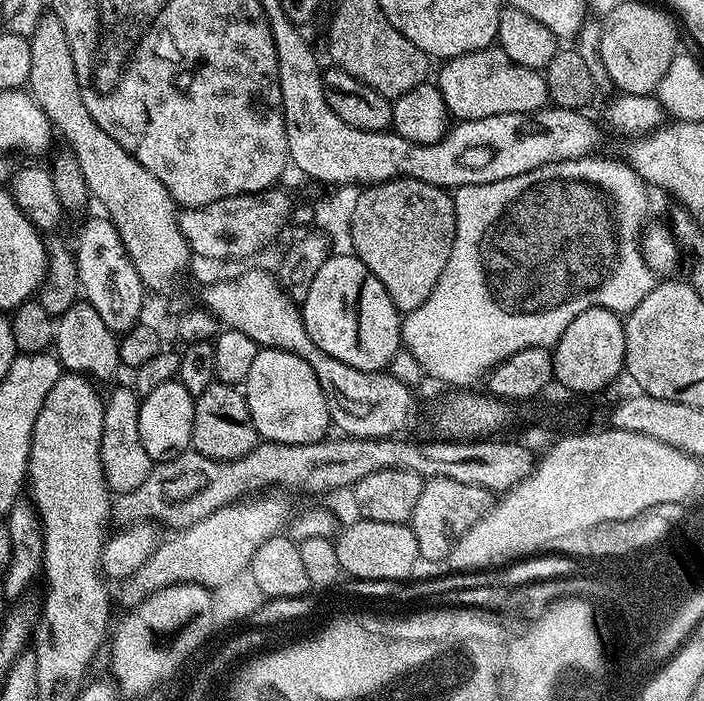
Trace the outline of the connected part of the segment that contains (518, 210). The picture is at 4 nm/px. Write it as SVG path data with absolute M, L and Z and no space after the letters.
M600 154L579 156L573 160L555 160L544 166L538 166L526 174L518 174L514 178L506 178L502 182L489 184L467 184L455 189L452 201L456 215L456 229L454 230L454 246L450 250L450 258L442 276L434 286L430 298L422 302L412 312L403 317L400 325L400 338L403 347L414 358L418 358L418 366L422 366L425 377L433 376L444 384L452 386L472 386L476 379L485 372L491 373L497 364L502 363L510 354L527 348L551 349L562 338L566 326L574 322L582 310L591 308L605 308L617 314L627 314L632 311L646 294L658 282L652 268L646 259L645 249L642 247L642 229L648 216L648 192L645 182L638 173L623 159L607 160Z

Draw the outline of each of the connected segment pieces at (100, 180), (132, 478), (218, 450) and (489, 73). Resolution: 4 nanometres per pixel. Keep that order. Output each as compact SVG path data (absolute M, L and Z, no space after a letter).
M45 14L30 38L30 78L26 88L47 114L53 129L64 135L63 143L78 158L89 193L104 203L103 211L118 230L145 289L152 294L167 293L167 288L174 287L176 279L187 270L190 257L188 240L180 229L178 205L146 166L126 154L126 150L90 118L90 110L86 110L82 102L66 30L62 30L62 22L54 15Z
M135 387L116 388L104 400L104 417L102 418L102 470L113 493L123 494L138 490L142 482L152 473L154 462L142 446L142 434L138 434L138 414L141 397Z
M213 382L202 394L195 397L194 426L191 447L211 460L237 460L258 443L256 427L250 418L250 406L239 387Z
M489 46L465 56L443 61L440 73L434 76L449 113L457 121L490 118L490 114L537 112L549 103L548 87L543 75L535 68L518 66L498 46Z

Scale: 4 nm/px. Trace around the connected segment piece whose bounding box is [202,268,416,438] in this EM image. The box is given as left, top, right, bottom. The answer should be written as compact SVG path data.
M252 268L233 280L220 280L212 284L204 292L203 307L211 312L225 329L233 328L246 338L253 340L260 348L277 348L283 352L294 354L302 358L314 370L318 382L322 386L322 394L326 398L328 407L328 419L346 436L358 438L382 438L383 436L399 436L407 433L407 428L416 420L416 396L409 385L398 382L391 372L367 372L358 370L354 366L346 366L346 362L338 362L338 358L330 358L320 347L313 342L310 334L306 334L304 314L297 301L291 300L284 293L284 288L275 275L263 272L260 268Z

